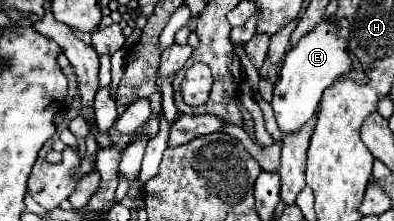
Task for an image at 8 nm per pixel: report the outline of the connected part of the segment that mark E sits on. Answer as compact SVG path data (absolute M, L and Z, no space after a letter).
M320 21L314 31L304 35L296 47L292 47L282 63L280 69L280 79L274 85L274 95L272 95L272 109L276 123L282 133L298 133L298 129L314 117L322 91L332 85L340 75L344 75L348 69L352 69L352 61L346 53L346 35L348 35L348 25L342 21L342 25L330 25L330 21Z

